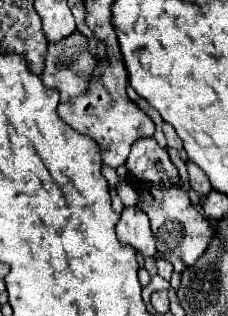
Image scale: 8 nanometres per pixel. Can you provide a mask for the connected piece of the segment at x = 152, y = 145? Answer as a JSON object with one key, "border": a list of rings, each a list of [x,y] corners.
{"border":[[[142,138],[132,144],[126,168],[134,178],[142,182],[150,182],[156,186],[162,184],[166,188],[174,188],[180,184],[180,174],[172,164],[168,150],[160,148],[154,138]]]}

